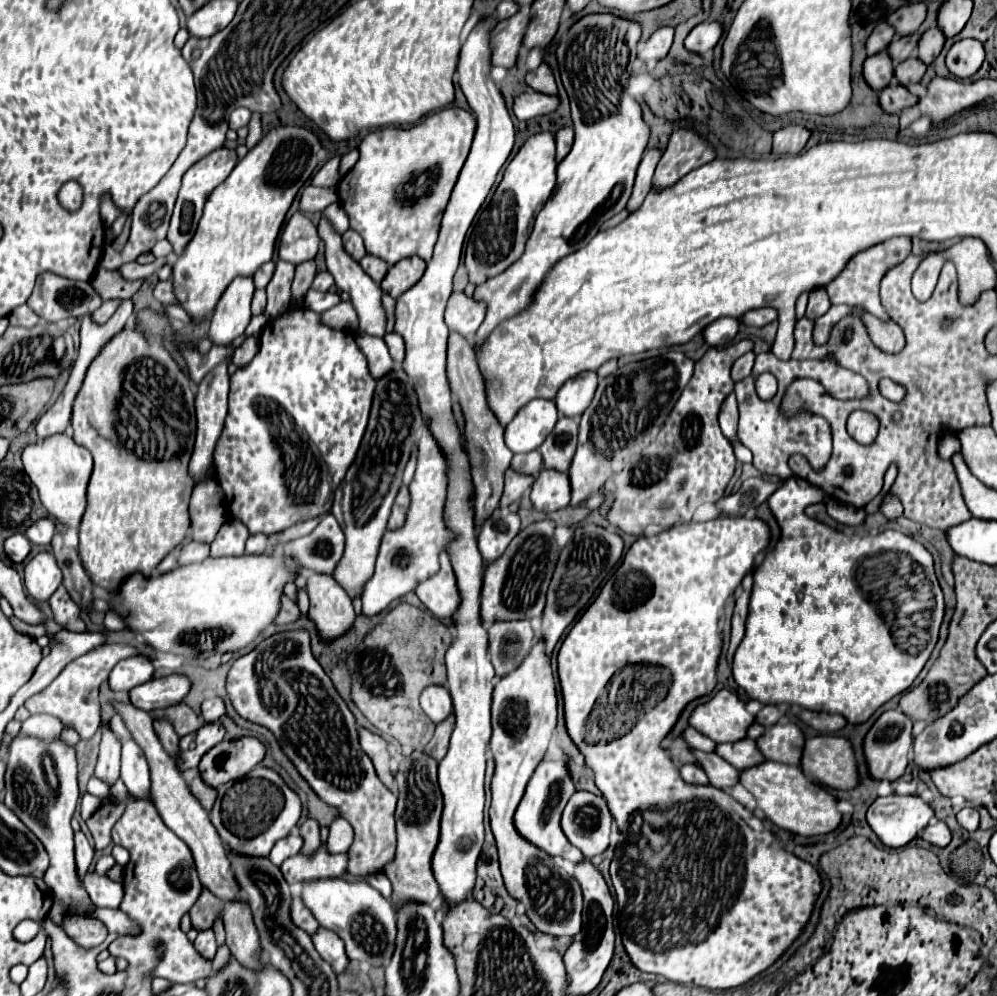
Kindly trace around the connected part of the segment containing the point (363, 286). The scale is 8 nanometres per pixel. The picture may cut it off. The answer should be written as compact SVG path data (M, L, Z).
M321 216L321 222L319 222L319 238L325 242L325 260L327 260L327 270L333 274L335 278L335 284L339 290L347 292L349 298L351 298L351 304L355 306L357 314L359 314L359 330L369 334L369 336L379 336L383 338L385 336L385 312L383 312L383 306L381 306L381 288L379 284L375 284L365 272L363 268L359 266L359 262L355 262L343 248L343 242L341 242L341 234L333 230L331 222Z

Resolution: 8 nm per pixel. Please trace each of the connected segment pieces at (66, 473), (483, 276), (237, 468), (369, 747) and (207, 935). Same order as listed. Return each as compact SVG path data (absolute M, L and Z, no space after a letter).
M67 434L49 436L43 442L31 444L23 450L23 466L31 482L39 490L39 498L49 514L63 526L79 526L87 506L87 484L93 472L91 452L77 446Z
M539 132L529 136L515 158L507 164L503 180L499 182L491 204L479 214L477 224L469 236L465 266L469 270L469 282L481 284L505 272L525 250L525 242L531 234L533 218L549 200L557 184L557 160L555 160L555 136L551 132Z
M293 306L267 322L261 332L259 352L231 376L229 414L213 460L225 492L227 514L245 522L251 534L277 534L331 510L333 490L357 456L375 392L367 358L353 336L351 330L343 332L325 326L321 314L307 306Z
M359 728L359 742L361 742L363 752L371 758L381 782L385 786L389 786L389 788L395 788L395 780L393 780L393 774L389 770L389 758L391 756L387 752L385 740L379 734L373 734L373 732L365 730L365 728Z
M203 930L203 932L199 932L199 936L195 938L193 944L195 944L195 950L197 950L205 960L213 960L213 958L215 958L217 946L215 946L213 930Z

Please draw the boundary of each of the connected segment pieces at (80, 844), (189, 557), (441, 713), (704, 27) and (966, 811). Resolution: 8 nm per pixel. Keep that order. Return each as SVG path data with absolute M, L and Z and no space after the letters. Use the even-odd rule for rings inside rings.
M83 832L75 834L75 864L77 864L77 876L83 878L91 866L95 850L91 848L91 844L87 842Z
M187 542L181 552L179 552L179 564L193 564L193 562L203 562L209 556L209 544L203 542Z
M431 684L421 692L423 712L437 724L445 720L453 710L453 700L445 684Z
M705 20L705 22L701 22L699 26L695 26L691 30L691 34L685 40L685 46L691 52L705 54L707 50L713 50L715 48L715 44L719 42L721 34L723 34L723 26L719 22Z
M963 808L959 814L957 814L957 822L969 830L969 832L975 832L979 828L979 812L975 808Z

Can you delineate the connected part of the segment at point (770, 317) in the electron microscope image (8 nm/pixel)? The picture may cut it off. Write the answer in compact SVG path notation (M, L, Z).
M757 308L757 310L751 310L749 316L743 318L743 322L747 326L765 326L765 324L777 320L777 316L779 316L779 312L775 308Z

